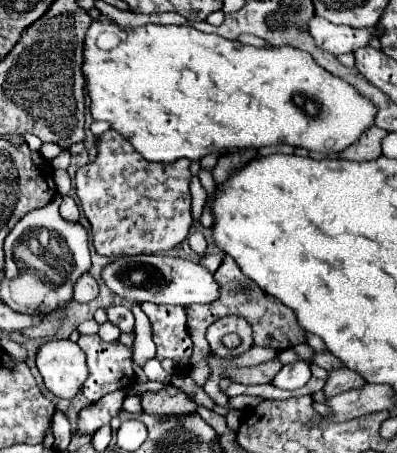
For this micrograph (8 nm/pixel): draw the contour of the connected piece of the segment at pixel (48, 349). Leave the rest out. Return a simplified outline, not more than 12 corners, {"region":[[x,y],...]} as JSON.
{"region":[[69,339],[45,343],[37,367],[45,387],[73,399],[89,377]]}

